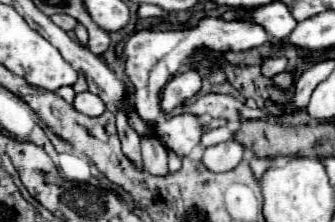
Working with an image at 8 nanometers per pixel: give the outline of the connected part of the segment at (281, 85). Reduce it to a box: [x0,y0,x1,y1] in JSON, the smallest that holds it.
[271,71,295,91]

